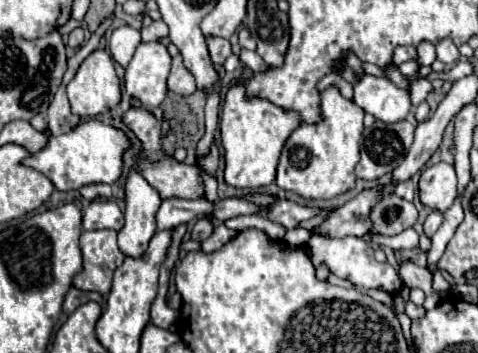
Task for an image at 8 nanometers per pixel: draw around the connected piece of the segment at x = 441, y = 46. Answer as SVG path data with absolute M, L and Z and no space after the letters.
M442 39L436 43L436 57L444 63L444 65L452 65L458 61L460 53L458 53L458 47L454 45L452 39Z

